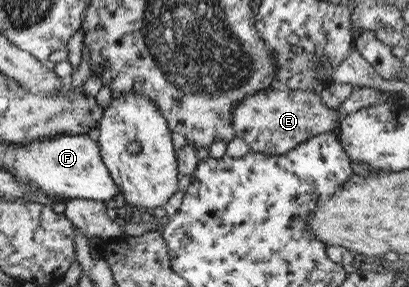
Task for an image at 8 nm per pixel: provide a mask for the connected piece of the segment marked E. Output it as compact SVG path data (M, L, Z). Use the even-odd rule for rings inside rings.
M272 86L237 101L231 113L231 127L234 137L242 139L249 151L266 155L284 155L314 135L335 132L338 127L337 119L338 111L325 106L318 93Z

